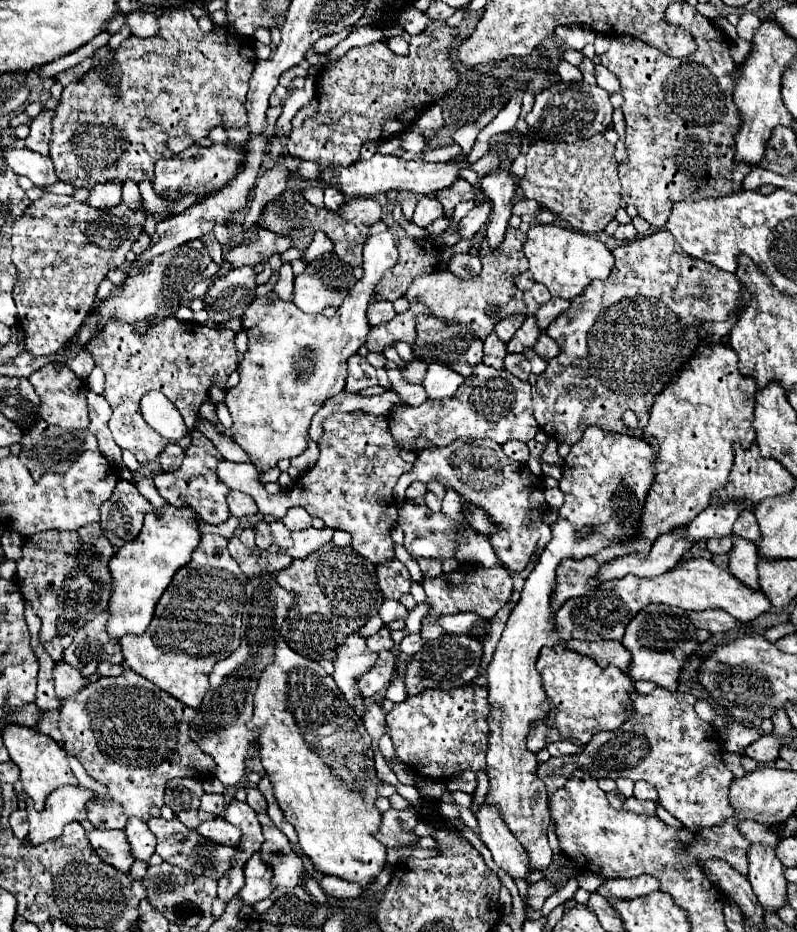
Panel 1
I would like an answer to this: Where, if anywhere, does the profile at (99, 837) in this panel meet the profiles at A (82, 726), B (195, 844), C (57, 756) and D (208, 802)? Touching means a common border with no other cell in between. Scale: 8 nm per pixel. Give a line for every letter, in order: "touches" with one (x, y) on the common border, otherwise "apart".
A: touches (109, 829)
B: apart
C: apart
D: apart

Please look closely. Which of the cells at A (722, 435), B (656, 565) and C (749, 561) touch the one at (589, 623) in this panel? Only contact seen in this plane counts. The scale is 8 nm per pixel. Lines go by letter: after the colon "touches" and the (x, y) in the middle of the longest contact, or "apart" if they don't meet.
A: touches (577, 596)
B: touches (642, 576)
C: touches (742, 583)

